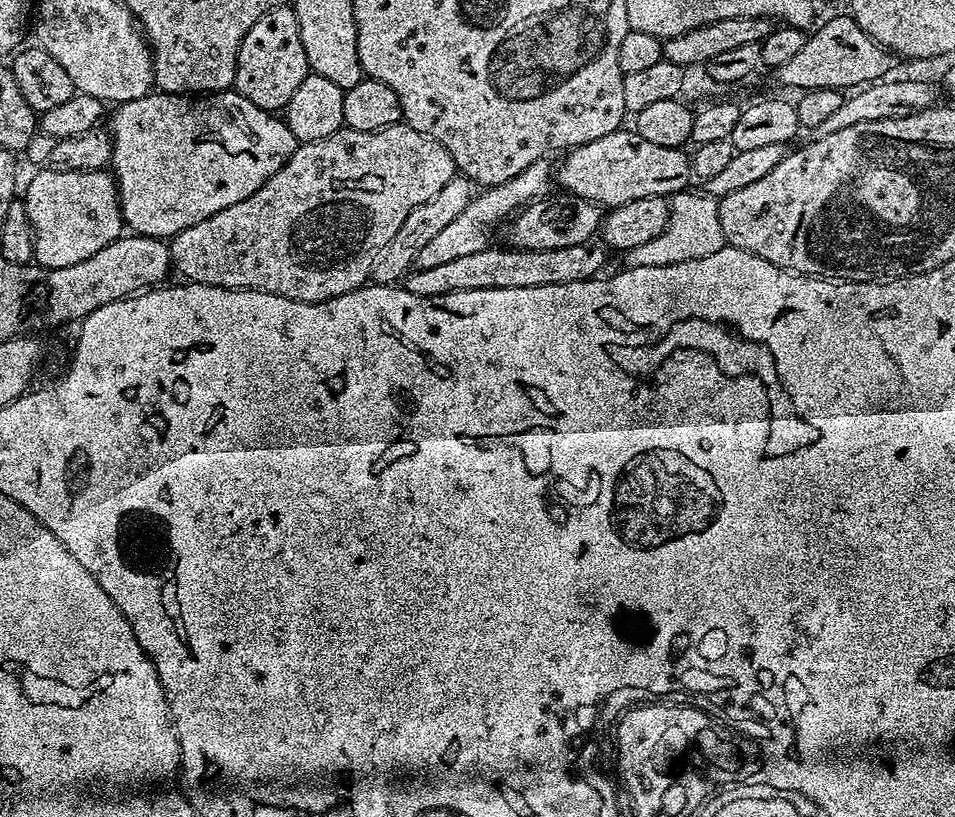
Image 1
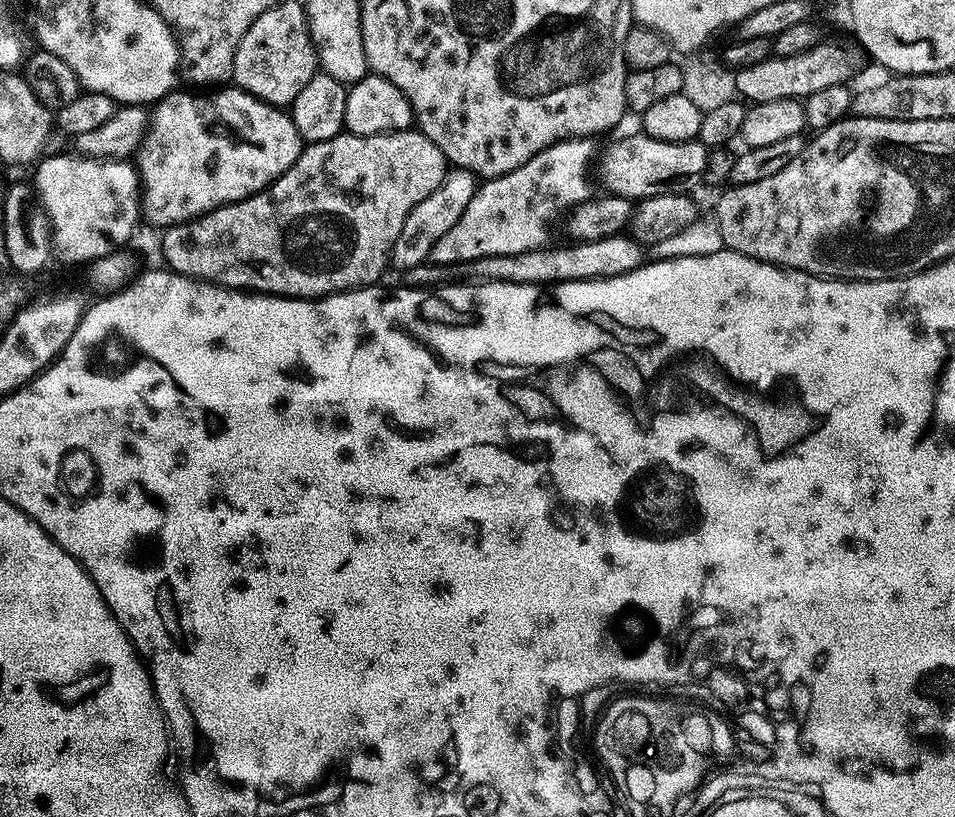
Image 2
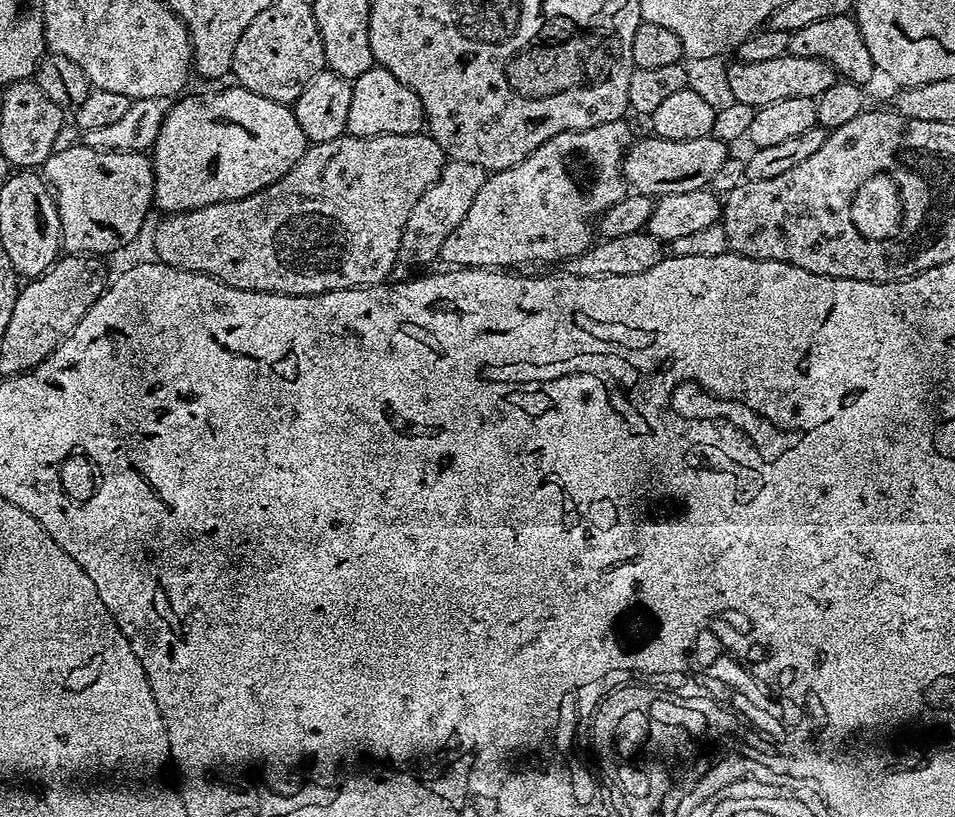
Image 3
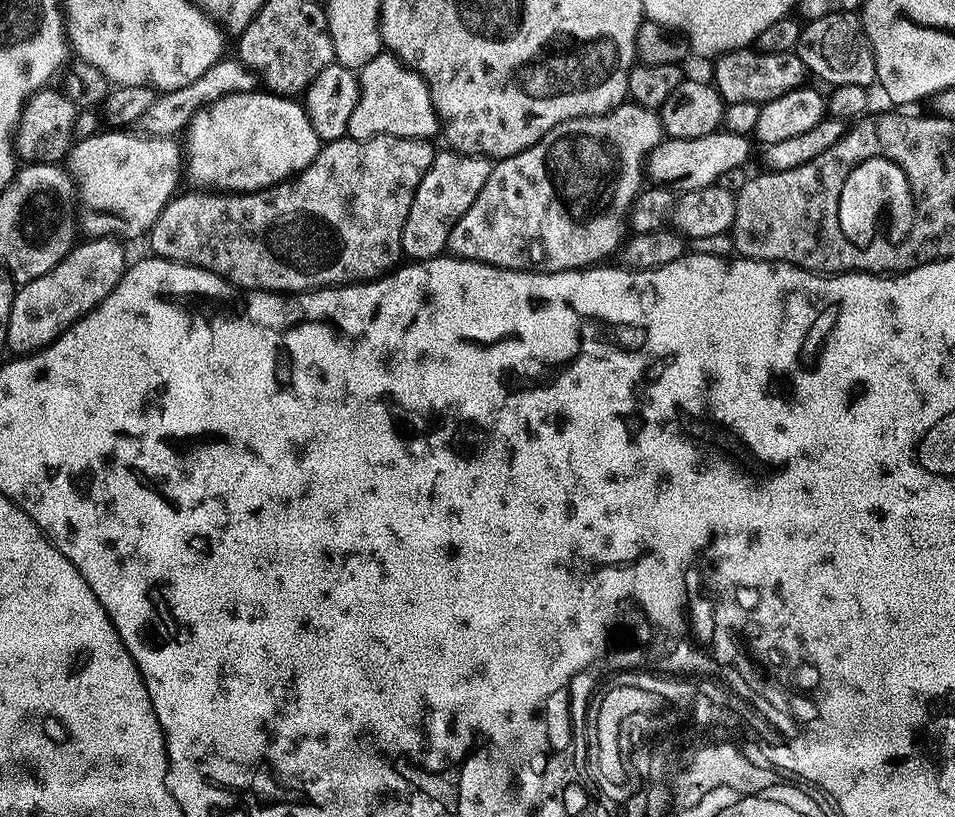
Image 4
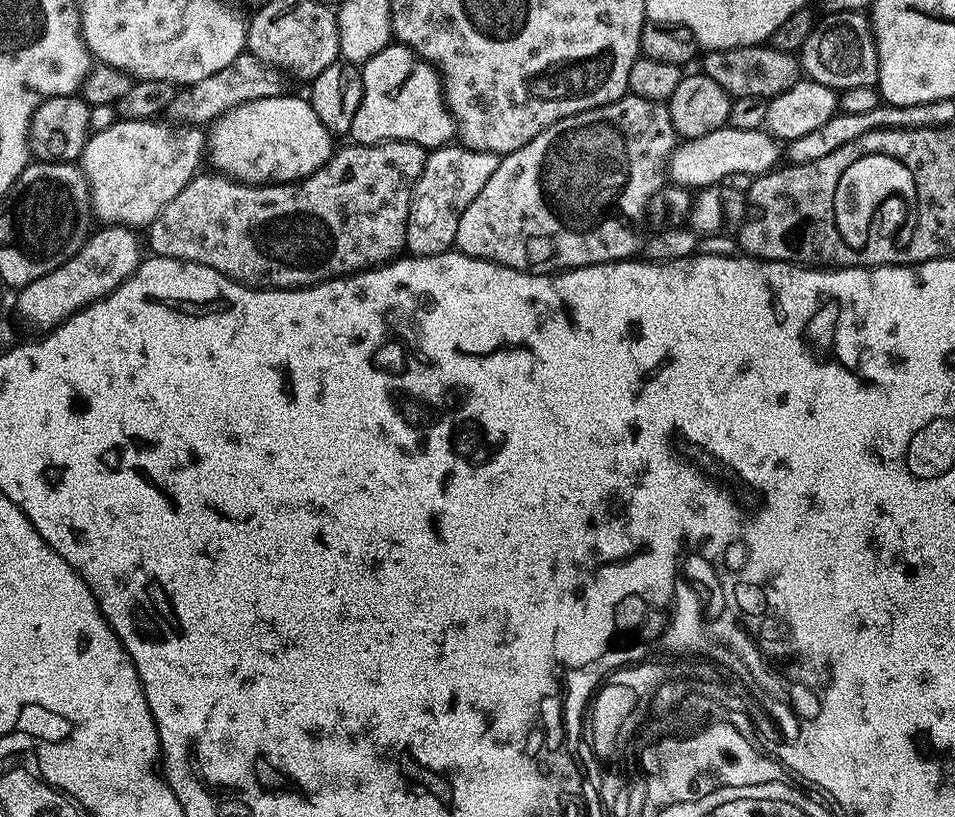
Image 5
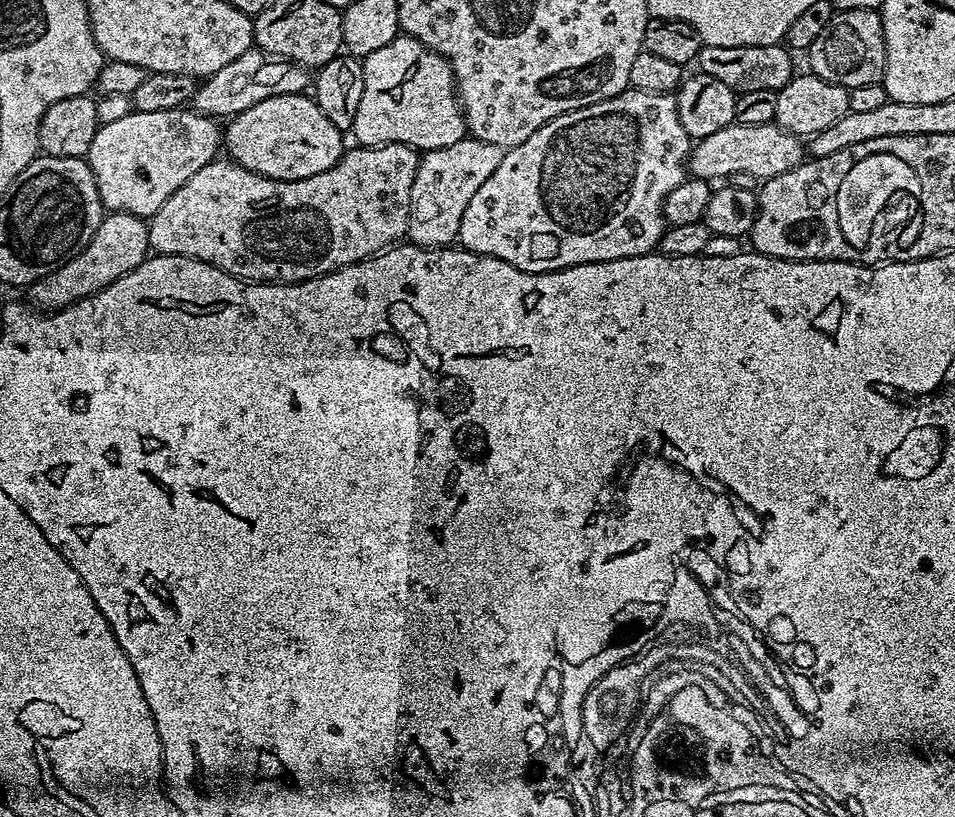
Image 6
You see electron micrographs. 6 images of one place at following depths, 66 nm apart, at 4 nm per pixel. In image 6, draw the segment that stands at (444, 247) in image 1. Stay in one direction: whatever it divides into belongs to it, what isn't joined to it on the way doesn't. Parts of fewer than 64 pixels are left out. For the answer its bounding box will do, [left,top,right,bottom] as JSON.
[458,87,690,272]

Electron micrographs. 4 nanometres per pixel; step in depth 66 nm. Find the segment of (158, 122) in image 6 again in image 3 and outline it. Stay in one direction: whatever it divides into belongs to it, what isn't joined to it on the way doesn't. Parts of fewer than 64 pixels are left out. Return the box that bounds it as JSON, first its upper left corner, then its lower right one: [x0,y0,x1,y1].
[42,142,154,258]

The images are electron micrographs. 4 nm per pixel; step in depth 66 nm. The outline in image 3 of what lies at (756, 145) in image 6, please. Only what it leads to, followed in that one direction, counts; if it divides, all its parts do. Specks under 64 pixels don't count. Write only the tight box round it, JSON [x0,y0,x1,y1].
[624,134,730,198]

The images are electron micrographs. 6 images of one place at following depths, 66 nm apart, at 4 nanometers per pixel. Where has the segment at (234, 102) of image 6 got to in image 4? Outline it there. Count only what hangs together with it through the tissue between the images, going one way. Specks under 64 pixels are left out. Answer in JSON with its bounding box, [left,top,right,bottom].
[138,58,258,138]

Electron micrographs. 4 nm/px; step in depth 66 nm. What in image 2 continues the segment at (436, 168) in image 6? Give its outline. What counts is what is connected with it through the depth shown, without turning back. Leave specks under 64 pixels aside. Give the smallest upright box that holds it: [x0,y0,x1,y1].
[391,167,477,270]

